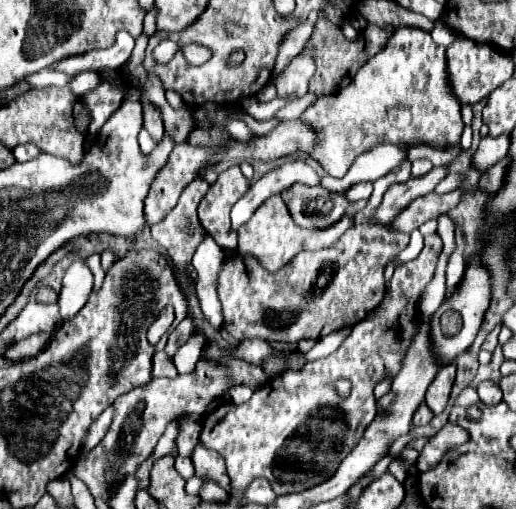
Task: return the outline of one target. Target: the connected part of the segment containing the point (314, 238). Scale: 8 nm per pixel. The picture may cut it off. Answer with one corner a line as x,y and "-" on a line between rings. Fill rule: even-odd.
275,194
255,210
255,214
251,216
251,220
247,224
243,224
239,228
239,252
255,254
255,258
259,258
259,262
263,262
263,266
267,270
279,270
279,266
285,266
289,262
289,258
301,250
323,250
323,248
331,246
351,226
353,226
353,218
343,216
335,226
325,228
325,230
299,228
293,224
293,218
291,218
285,202
281,200
281,196

